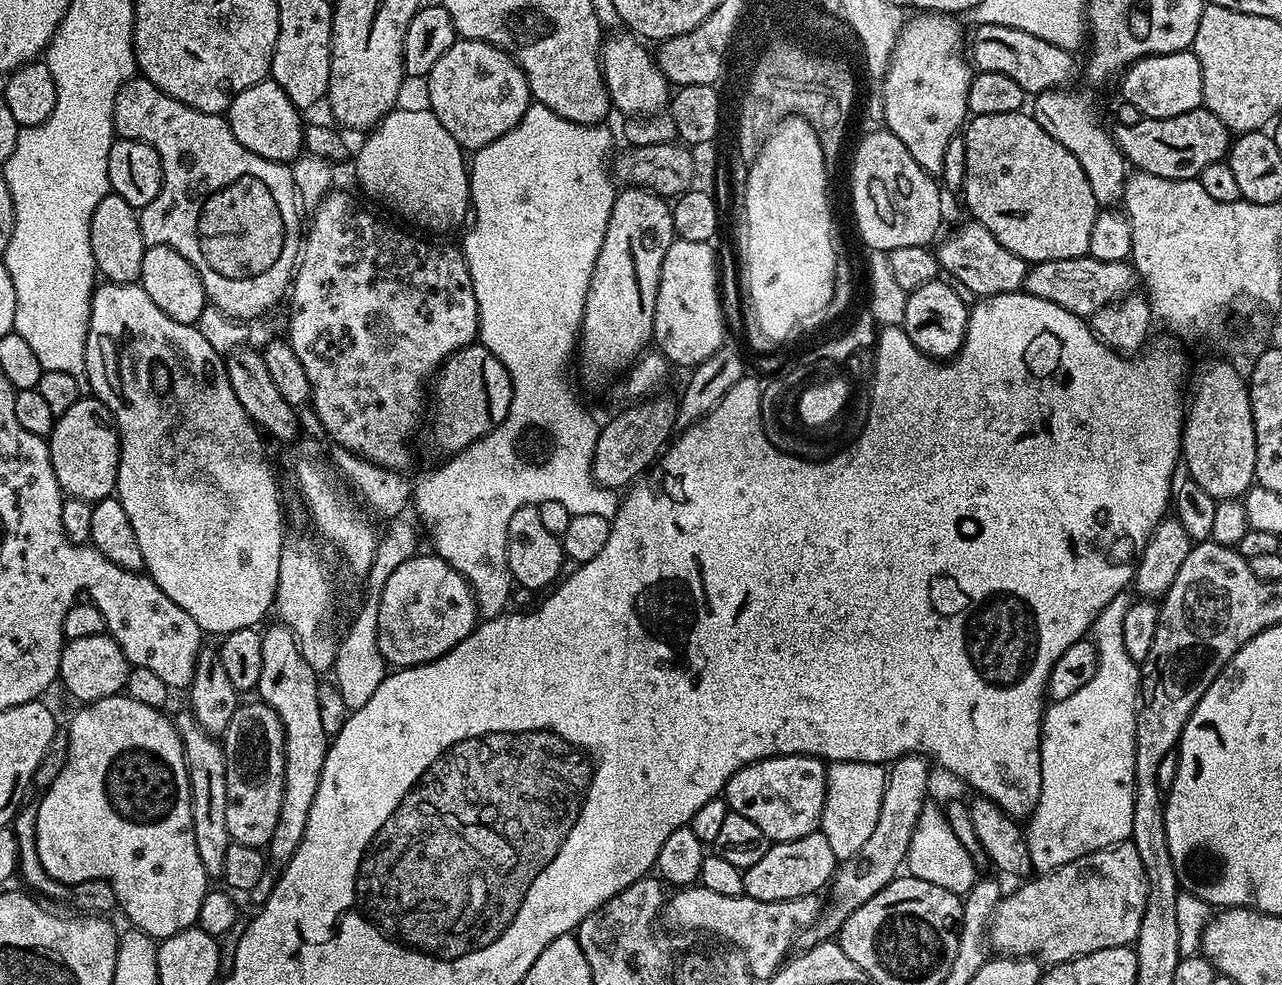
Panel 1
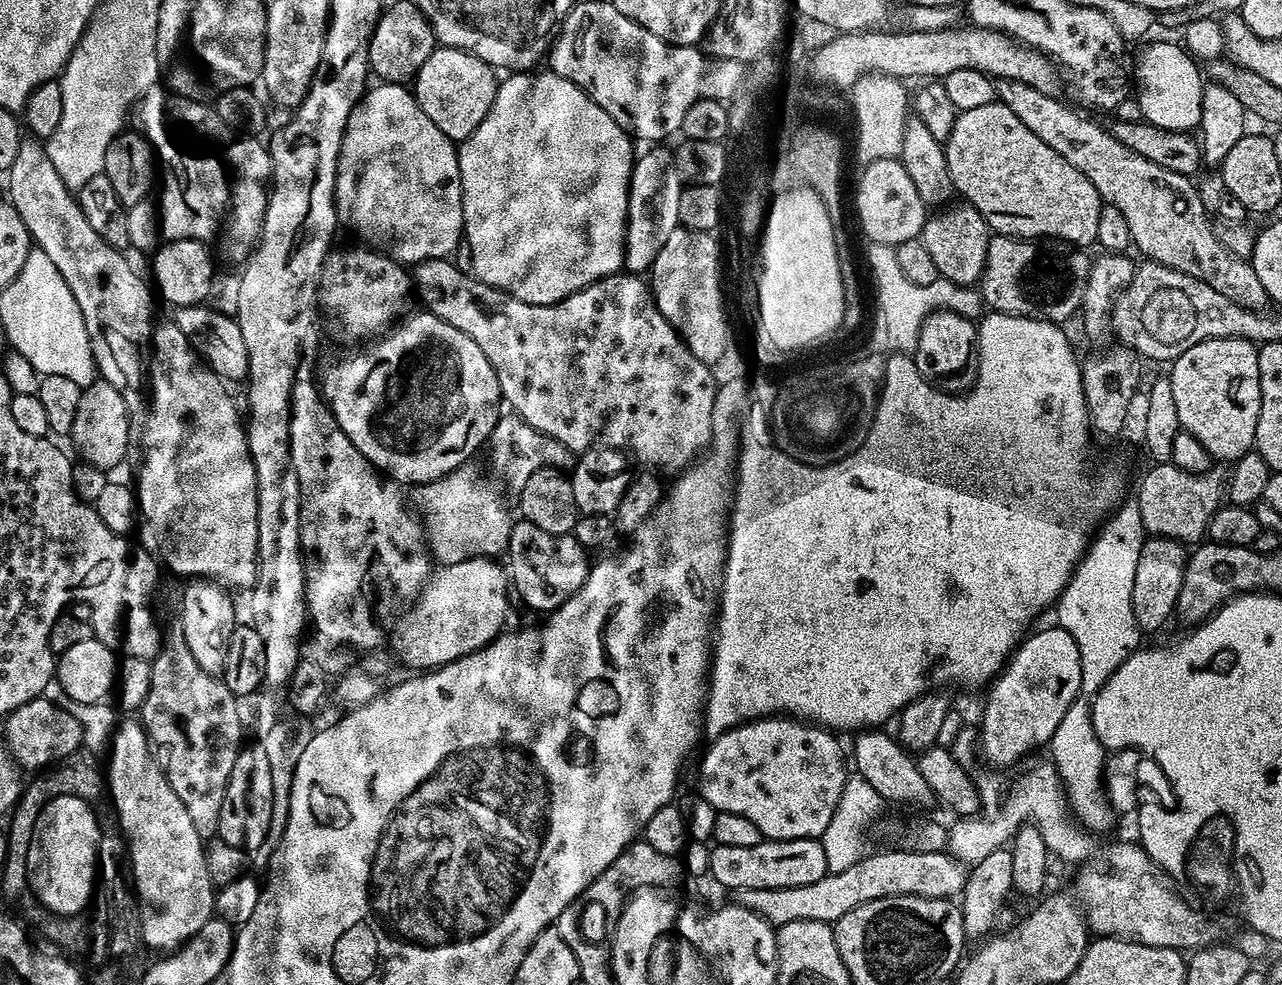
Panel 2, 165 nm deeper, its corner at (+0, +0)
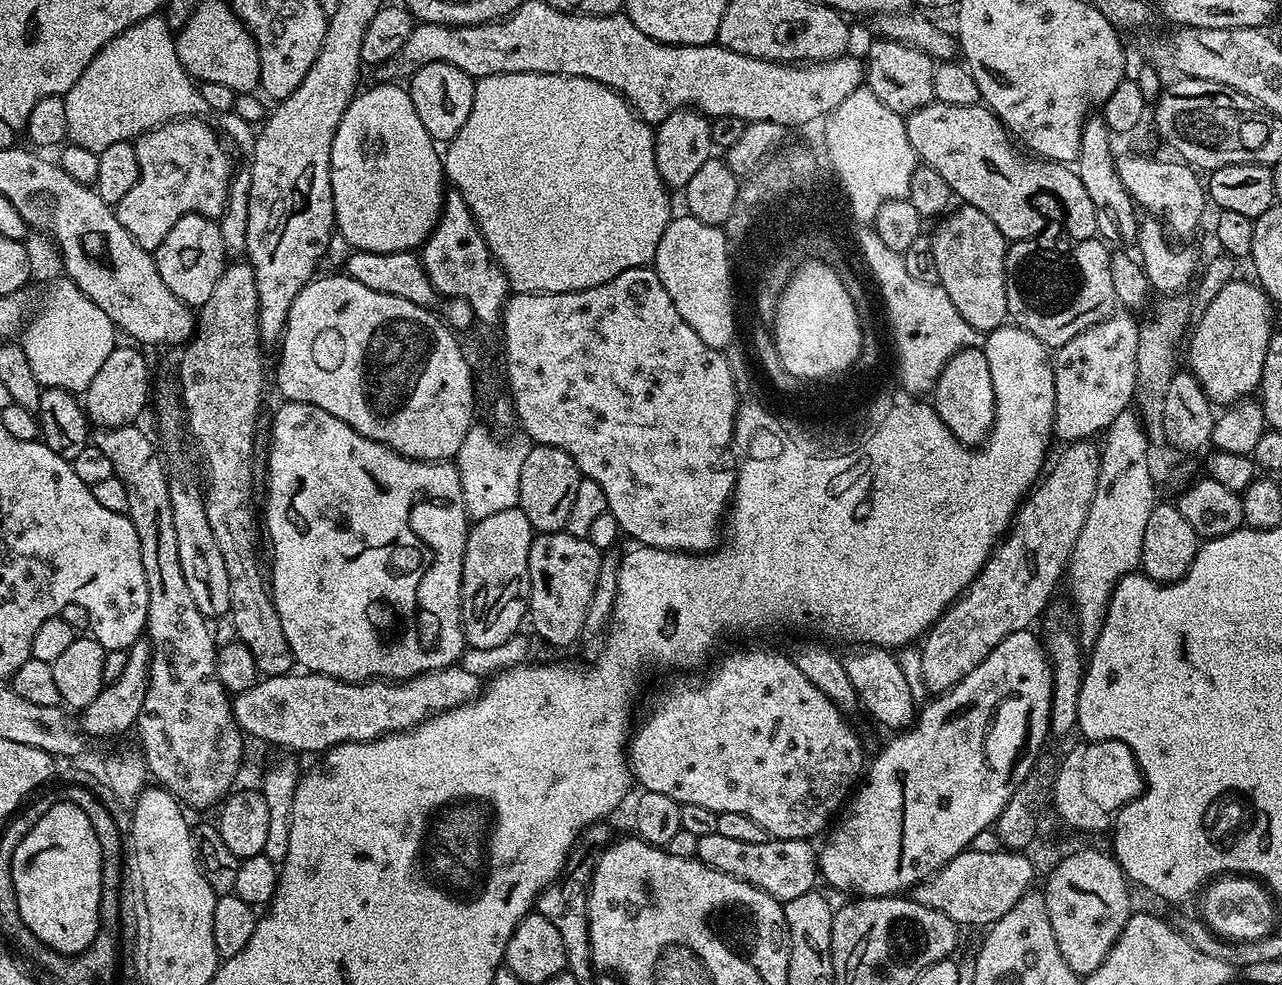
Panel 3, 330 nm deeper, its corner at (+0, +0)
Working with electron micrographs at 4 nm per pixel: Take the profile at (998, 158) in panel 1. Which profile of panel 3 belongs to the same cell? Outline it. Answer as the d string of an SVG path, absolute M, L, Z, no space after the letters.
M939 102L927 104L917 112L908 113L906 134L910 134L910 146L914 146L919 163L938 170L953 193L959 199L961 196L960 200L965 205L982 210L1008 242L1039 237L1039 232L1044 228L1044 216L1035 200L1044 195L1053 196L1064 207L1064 224L1073 241L1090 240L1097 235L1096 207L1094 202L1090 202L1090 194L1086 194L1086 186L1082 186L1082 178L1075 167L1025 154L1009 136L1004 123L983 103L970 106L950 106Z

